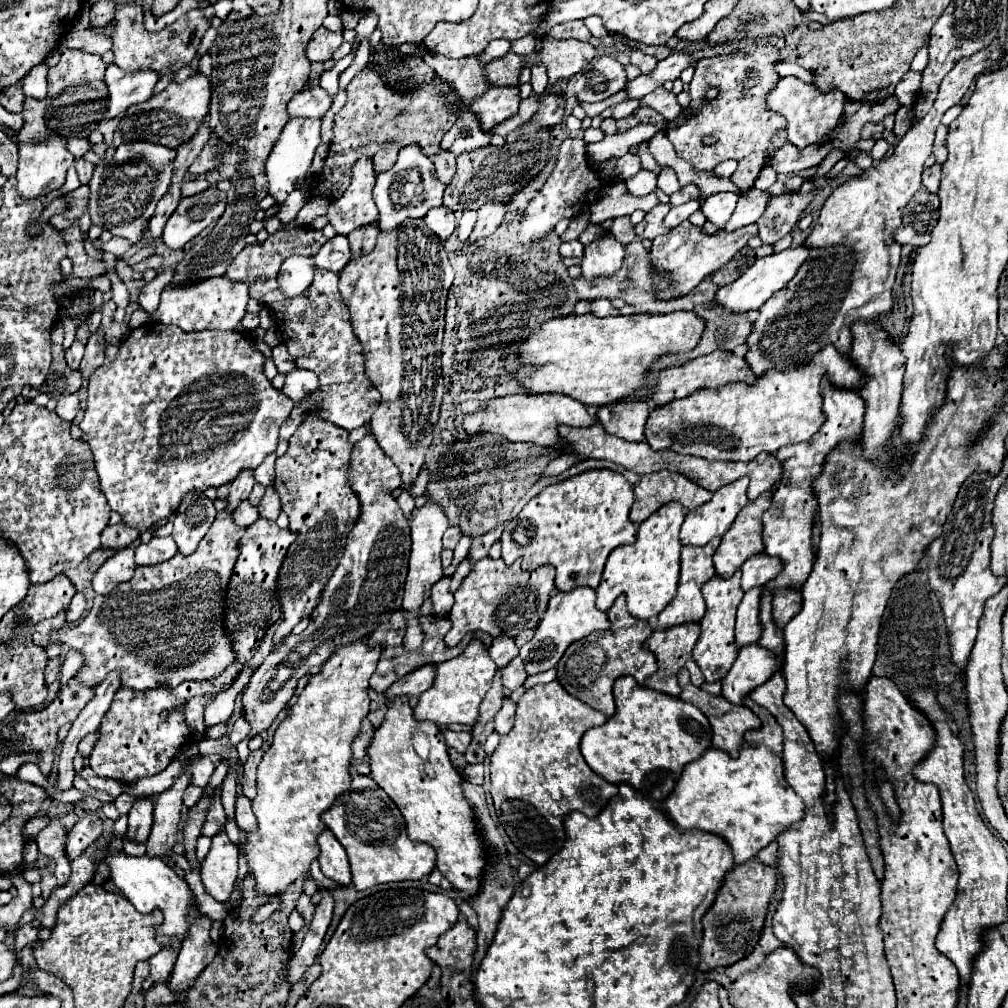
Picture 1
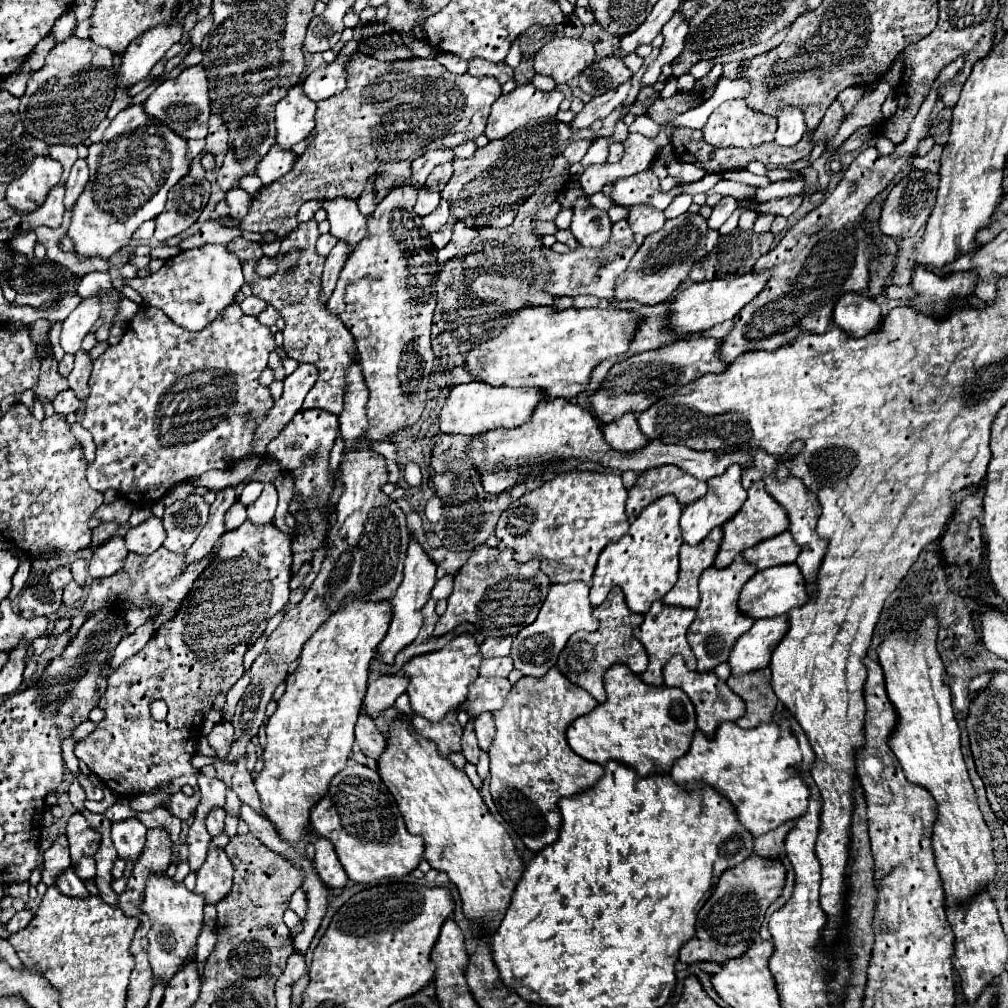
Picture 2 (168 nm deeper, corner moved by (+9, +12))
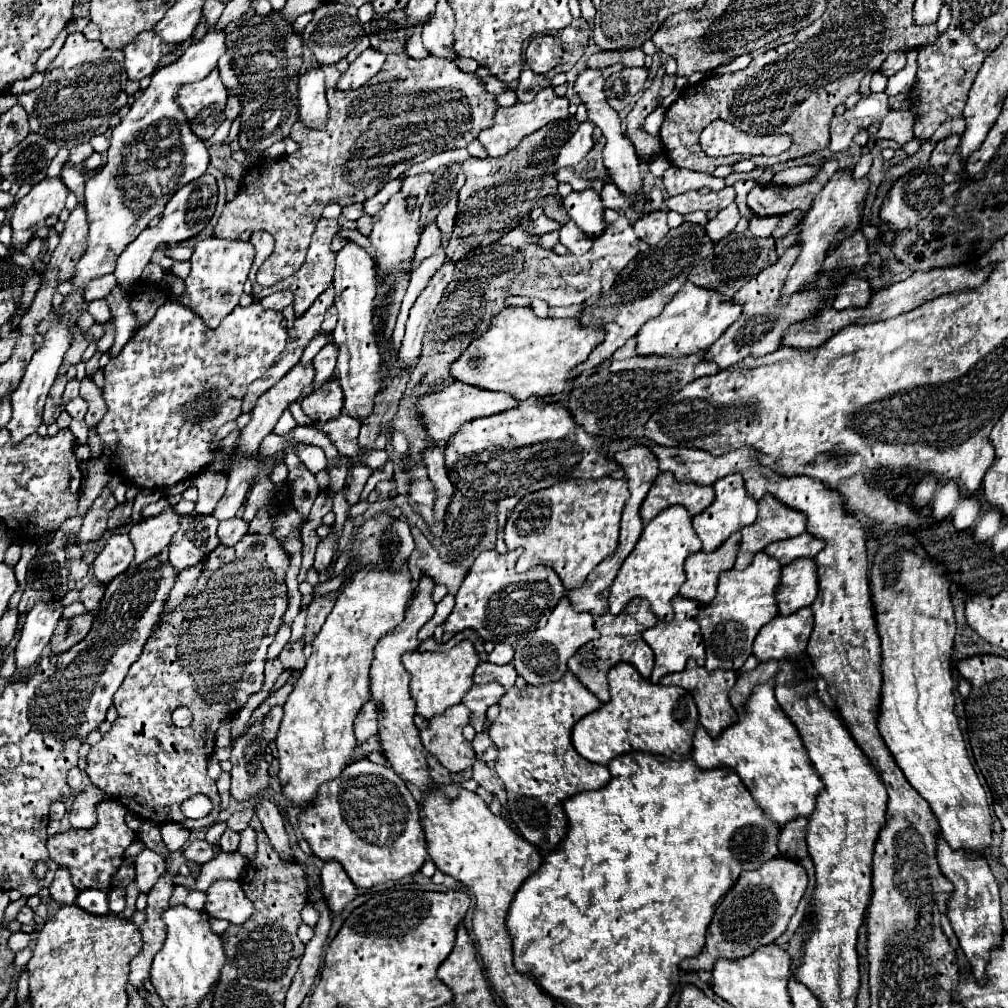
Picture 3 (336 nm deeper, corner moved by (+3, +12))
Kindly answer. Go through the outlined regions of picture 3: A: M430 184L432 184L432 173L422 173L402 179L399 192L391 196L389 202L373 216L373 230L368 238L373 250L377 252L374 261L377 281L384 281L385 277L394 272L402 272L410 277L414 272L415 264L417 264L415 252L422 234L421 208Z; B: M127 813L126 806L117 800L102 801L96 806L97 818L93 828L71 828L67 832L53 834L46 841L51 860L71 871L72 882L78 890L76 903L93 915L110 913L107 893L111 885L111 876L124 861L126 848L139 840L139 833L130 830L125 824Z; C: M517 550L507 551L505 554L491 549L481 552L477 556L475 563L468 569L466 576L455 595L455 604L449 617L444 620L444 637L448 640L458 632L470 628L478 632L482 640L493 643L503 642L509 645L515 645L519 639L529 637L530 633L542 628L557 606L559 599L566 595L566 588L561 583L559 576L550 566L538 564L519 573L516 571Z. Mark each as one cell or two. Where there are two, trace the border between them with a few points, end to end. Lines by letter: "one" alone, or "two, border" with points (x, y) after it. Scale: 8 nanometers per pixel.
A: one
B: two, border (78, 890), (85, 887), (94, 887), (106, 893)
C: one

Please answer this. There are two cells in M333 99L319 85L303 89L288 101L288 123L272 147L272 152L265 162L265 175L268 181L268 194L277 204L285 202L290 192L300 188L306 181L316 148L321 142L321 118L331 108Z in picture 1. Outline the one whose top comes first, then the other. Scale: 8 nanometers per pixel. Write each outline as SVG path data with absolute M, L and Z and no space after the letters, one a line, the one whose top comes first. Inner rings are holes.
M319 85L303 89L288 101L287 112L289 119L314 118L321 119L331 108L333 99Z
M292 118L272 147L272 152L265 162L265 175L268 181L268 194L274 197L277 204L285 202L290 192L300 188L306 181L307 172L310 170L316 148L321 142L321 119Z

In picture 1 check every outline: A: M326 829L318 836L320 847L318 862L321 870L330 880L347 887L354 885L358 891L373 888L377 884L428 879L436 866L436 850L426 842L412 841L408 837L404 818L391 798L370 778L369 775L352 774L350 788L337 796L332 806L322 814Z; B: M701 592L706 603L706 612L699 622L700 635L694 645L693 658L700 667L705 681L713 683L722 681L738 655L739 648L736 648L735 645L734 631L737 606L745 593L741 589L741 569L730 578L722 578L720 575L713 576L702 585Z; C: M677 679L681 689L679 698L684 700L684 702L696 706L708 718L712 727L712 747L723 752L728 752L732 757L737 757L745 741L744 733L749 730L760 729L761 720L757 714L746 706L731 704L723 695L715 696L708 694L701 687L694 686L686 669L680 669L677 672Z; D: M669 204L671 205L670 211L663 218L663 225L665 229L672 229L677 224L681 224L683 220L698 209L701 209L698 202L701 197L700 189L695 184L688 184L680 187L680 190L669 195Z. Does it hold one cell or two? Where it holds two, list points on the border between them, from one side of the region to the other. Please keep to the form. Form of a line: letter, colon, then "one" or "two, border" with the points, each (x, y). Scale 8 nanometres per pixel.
A: two, border (326, 829), (331, 832), (345, 851), (350, 869), (351, 883)
B: one
C: one
D: two, border (698, 199), (690, 199), (671, 207)

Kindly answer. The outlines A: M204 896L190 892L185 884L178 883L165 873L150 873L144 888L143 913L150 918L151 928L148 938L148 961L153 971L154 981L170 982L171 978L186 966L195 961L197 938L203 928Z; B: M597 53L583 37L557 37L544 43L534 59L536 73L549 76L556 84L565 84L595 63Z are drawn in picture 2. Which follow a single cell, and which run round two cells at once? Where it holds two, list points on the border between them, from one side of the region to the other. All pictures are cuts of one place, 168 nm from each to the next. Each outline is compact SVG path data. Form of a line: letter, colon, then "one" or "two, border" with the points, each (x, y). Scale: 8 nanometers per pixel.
A: one
B: one

